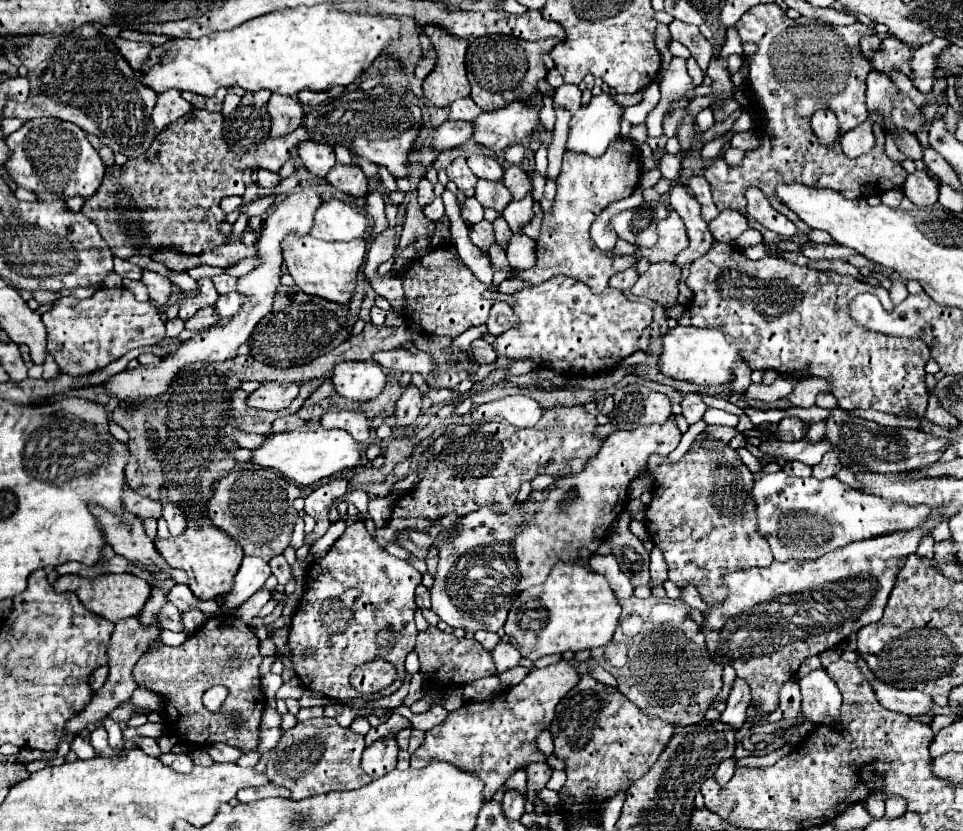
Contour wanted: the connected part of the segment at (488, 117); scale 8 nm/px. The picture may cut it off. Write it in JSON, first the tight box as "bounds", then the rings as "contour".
{"bounds":[473,103,539,153],"contour":[[[519,103],[493,113],[481,113],[473,121],[473,141],[491,149],[493,153],[503,151],[513,143],[523,143],[531,131],[539,129],[539,113],[533,103]]]}

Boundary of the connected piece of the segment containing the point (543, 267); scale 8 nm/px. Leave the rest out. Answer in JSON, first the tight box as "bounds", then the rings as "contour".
{"bounds":[509,137,641,293],"contour":[[[619,137],[609,145],[601,157],[589,157],[567,151],[563,167],[557,177],[557,195],[551,203],[551,211],[543,211],[543,225],[537,239],[537,263],[529,269],[509,269],[509,277],[517,277],[531,285],[539,285],[557,273],[565,273],[583,281],[593,293],[601,293],[607,287],[609,277],[629,267],[635,267],[637,257],[609,257],[589,237],[589,227],[597,215],[613,201],[629,197],[641,179],[641,153],[631,139]]]}

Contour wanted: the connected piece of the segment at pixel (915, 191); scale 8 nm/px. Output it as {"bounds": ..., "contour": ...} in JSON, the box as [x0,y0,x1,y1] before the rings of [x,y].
{"bounds":[903,171,939,207],"contour":[[[915,171],[907,175],[903,183],[903,193],[909,197],[917,207],[929,207],[937,203],[939,195],[939,183],[929,177],[927,171]]]}

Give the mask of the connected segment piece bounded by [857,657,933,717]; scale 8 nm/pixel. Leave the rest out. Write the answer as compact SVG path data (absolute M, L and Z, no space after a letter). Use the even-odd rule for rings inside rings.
M859 657L857 659L857 665L863 669L863 673L869 677L869 681L873 683L875 687L875 693L877 693L877 699L883 707L891 709L891 711L897 711L897 713L905 713L909 717L921 717L921 715L931 715L933 713L933 701L929 695L921 693L921 691L899 691L895 687L889 687L881 681L877 681L873 677L873 673L869 673L865 661Z

